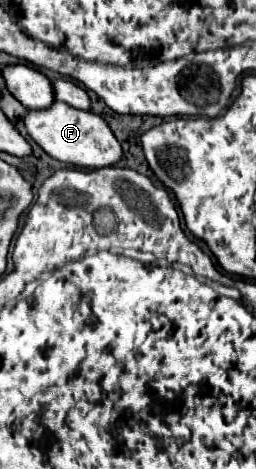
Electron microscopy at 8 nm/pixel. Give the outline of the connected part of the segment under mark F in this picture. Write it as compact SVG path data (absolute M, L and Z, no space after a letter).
M54 102L44 110L26 110L24 126L28 136L52 158L80 168L102 168L116 164L122 156L120 142L114 138L110 126L92 112L70 108L66 102Z

